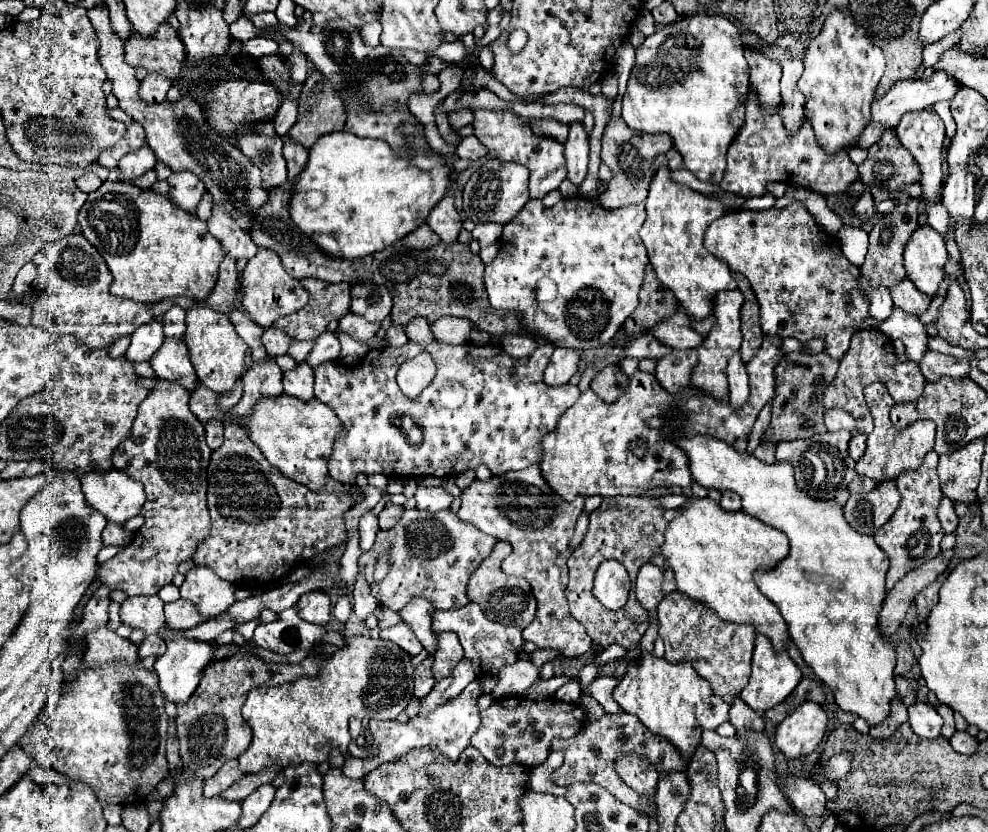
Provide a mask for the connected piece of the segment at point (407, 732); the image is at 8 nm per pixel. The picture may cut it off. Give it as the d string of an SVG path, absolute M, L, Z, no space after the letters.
M473 680L457 698L447 700L445 704L437 706L433 712L427 716L411 716L407 722L399 720L371 720L371 732L375 738L375 754L369 758L359 758L363 770L359 770L359 778L367 776L371 770L379 768L383 762L395 762L401 752L411 752L411 750L431 750L439 752L451 762L455 762L461 752L471 744L473 734L477 732L481 724L481 710L477 706L477 700L481 696L481 686L477 680Z

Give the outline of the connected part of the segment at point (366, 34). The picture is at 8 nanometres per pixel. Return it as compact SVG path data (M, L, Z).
M375 20L375 22L369 22L361 28L361 38L367 46L377 46L379 44L379 36L381 36L381 24Z

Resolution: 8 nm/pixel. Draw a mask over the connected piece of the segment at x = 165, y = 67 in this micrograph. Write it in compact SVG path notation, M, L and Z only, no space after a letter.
M167 22L161 24L153 36L137 36L137 32L133 32L125 40L125 60L131 66L143 66L147 72L161 70L171 80L179 76L183 58L185 46Z

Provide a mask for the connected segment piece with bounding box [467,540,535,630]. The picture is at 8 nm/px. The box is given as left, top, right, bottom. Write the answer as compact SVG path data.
M497 542L493 552L483 560L483 564L471 574L471 580L467 584L467 596L471 602L477 602L483 610L483 614L489 620L501 622L501 624L513 624L517 628L527 628L533 618L535 618L535 598L533 598L533 590L527 584L525 578L517 578L517 576L507 576L501 570L501 562L503 558L507 558L511 554L511 544L509 542Z

